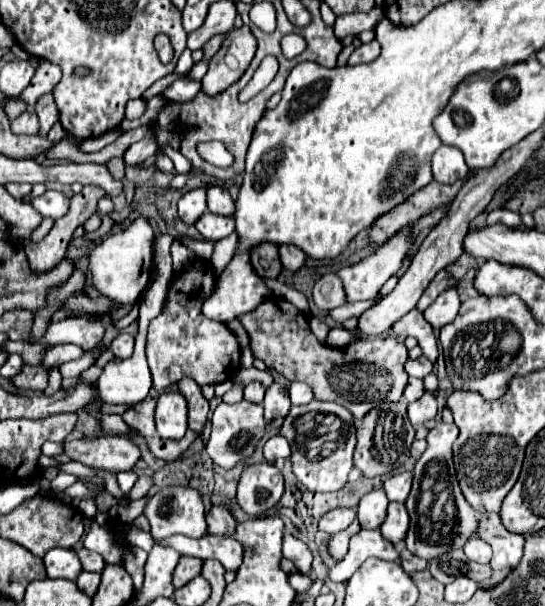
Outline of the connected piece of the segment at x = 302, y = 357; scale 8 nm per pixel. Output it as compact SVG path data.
M268 299L256 311L240 317L250 335L250 345L256 359L262 359L268 369L288 377L290 381L302 381L312 387L316 399L334 401L346 407L356 419L362 419L370 409L400 401L408 375L404 363L408 349L396 337L372 337L360 339L350 347L328 349L310 331L308 319L286 299Z

